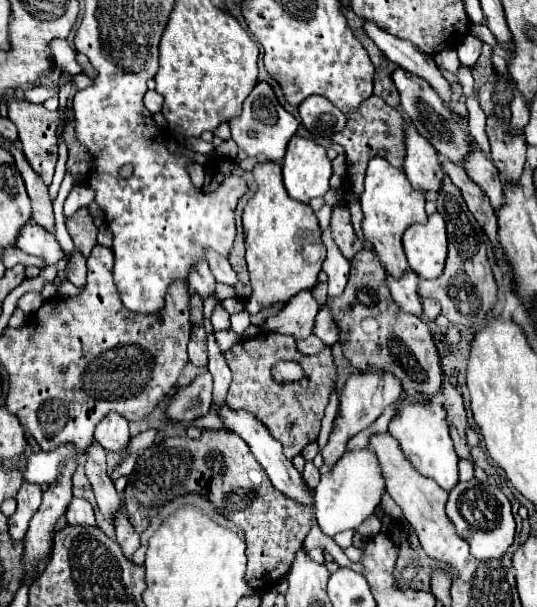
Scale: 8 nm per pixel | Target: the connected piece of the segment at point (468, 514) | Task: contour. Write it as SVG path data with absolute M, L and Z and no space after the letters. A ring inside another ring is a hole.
M472 478L470 482L460 482L450 490L446 514L454 522L456 532L470 544L472 556L486 560L486 558L500 558L512 546L514 540L514 516L510 512L508 498L490 484Z

